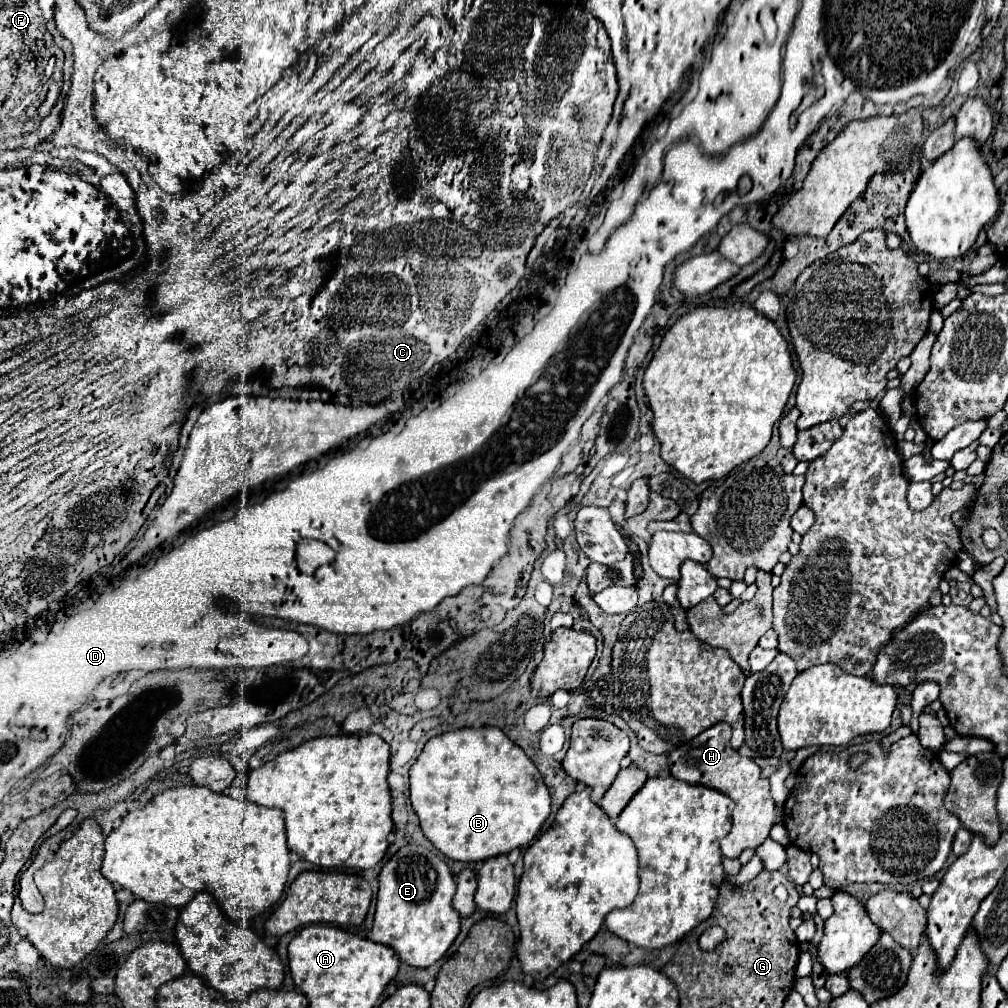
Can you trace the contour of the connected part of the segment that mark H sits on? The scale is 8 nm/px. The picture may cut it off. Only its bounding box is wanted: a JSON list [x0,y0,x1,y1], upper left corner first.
[670,723,780,859]

